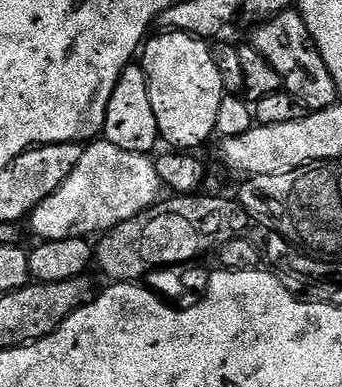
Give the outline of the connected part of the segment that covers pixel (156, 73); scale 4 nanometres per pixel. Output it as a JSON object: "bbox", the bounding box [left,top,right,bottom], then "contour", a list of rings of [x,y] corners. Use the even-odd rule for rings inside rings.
{"bbox":[140,31,224,151],"contour":[[[173,31],[156,33],[145,42],[140,53],[140,64],[148,79],[148,99],[152,99],[152,111],[156,114],[158,136],[165,144],[166,141],[170,144],[167,146],[175,150],[198,151],[209,137],[215,136],[216,115],[220,111],[220,99],[224,96],[220,71],[213,62],[213,51],[203,38],[194,37],[191,33]]]}

